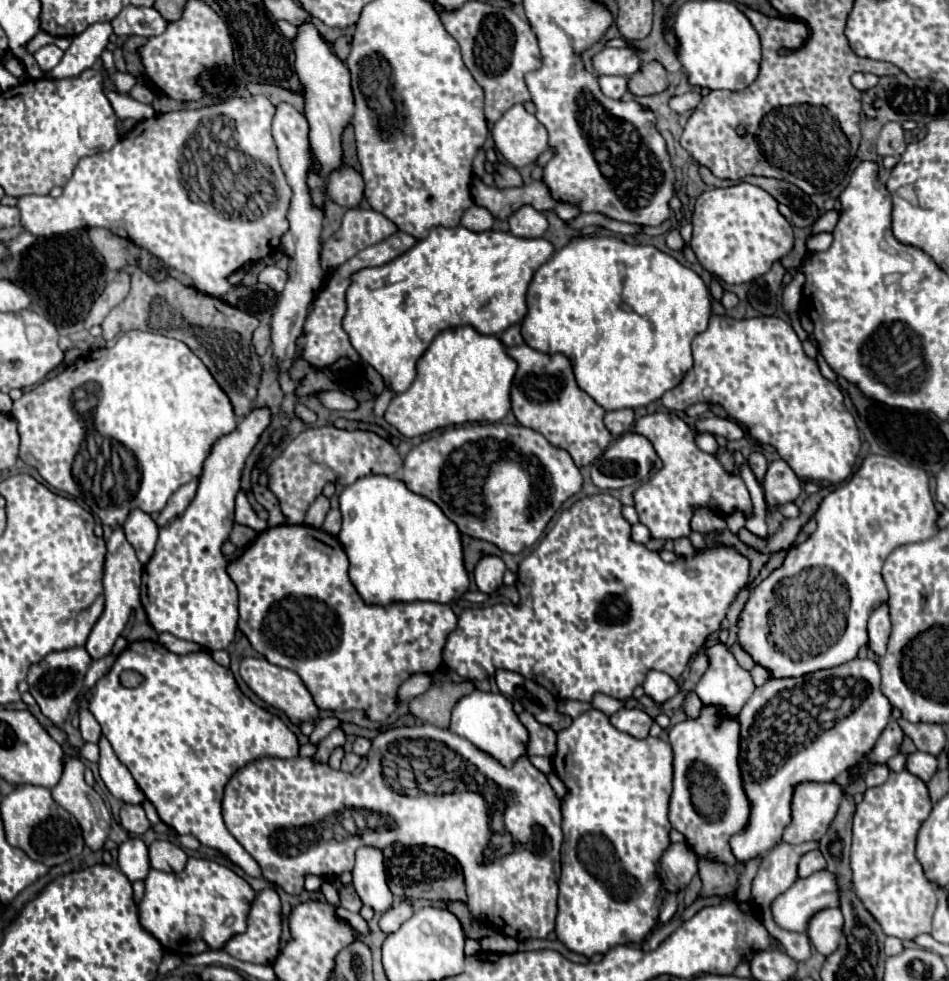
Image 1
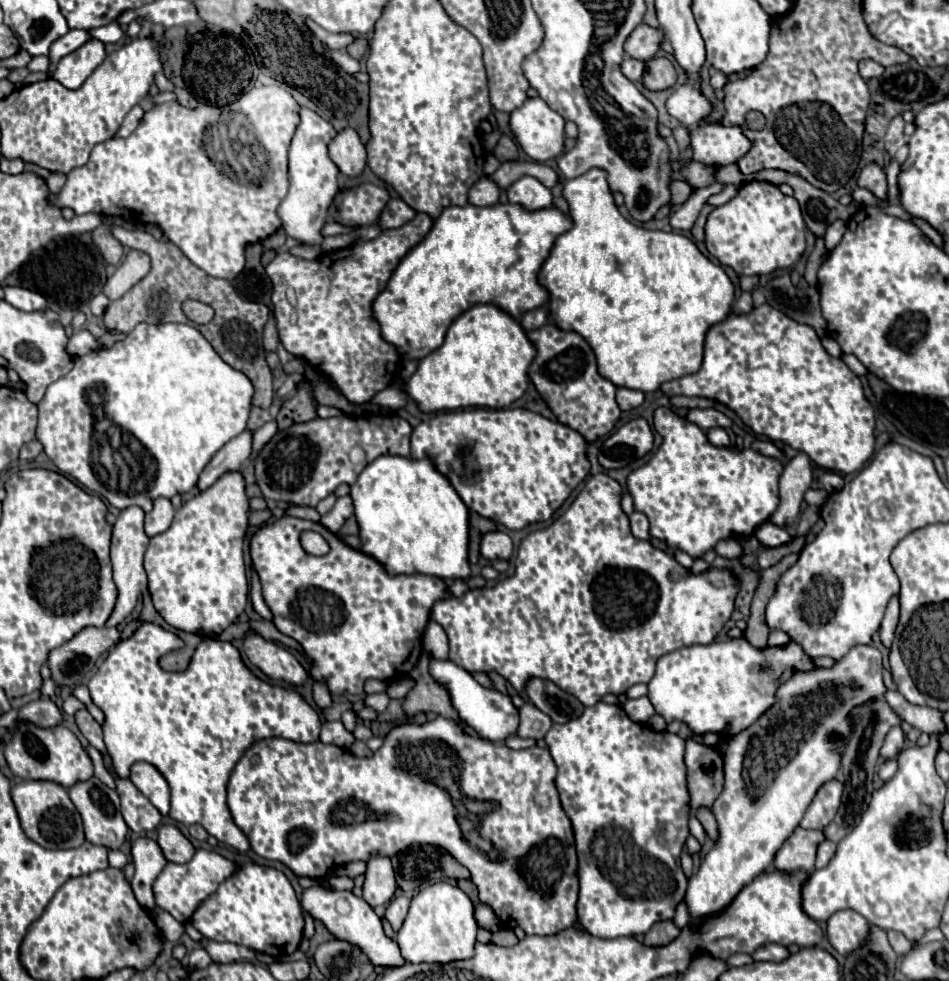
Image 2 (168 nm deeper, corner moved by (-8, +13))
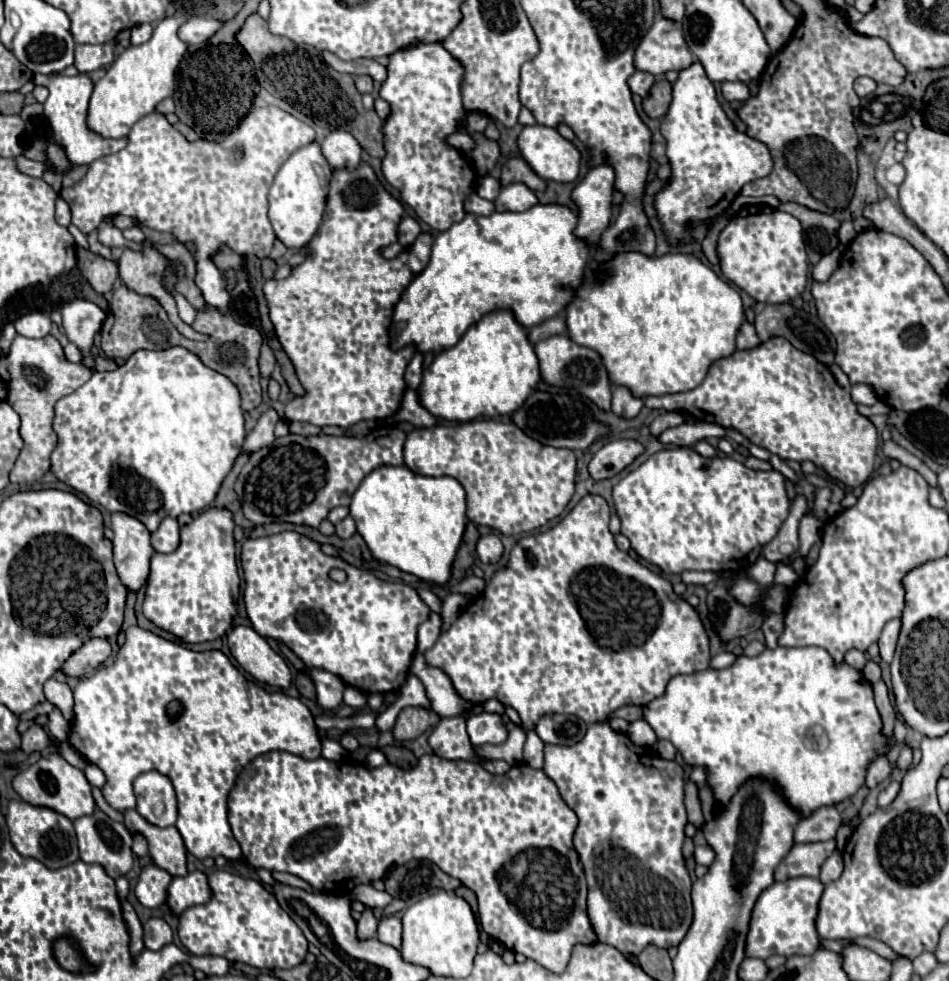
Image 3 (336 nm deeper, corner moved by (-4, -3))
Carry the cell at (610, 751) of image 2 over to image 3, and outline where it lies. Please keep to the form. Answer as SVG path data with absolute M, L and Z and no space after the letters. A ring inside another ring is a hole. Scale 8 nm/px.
M596 722L588 726L588 732L584 740L580 740L574 746L544 746L544 774L558 786L564 802L576 812L580 818L580 824L574 834L574 846L582 860L586 880L588 880L588 916L592 920L592 926L598 934L598 940L604 944L612 944L622 954L634 954L638 956L648 944L654 944L658 948L670 948L678 946L680 940L684 940L690 924L692 924L692 900L690 900L690 888L692 880L682 856L682 842L684 842L684 826L686 826L686 810L684 810L684 772L676 762L668 762L654 754L652 748L640 748L632 744L632 740L612 730L606 722Z

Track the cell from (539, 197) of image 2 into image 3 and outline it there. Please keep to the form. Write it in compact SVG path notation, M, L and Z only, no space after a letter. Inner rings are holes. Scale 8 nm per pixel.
M512 182L508 186L502 186L498 198L494 200L494 206L498 212L502 212L502 210L524 212L536 204L538 204L536 194L526 184L520 184L520 182Z

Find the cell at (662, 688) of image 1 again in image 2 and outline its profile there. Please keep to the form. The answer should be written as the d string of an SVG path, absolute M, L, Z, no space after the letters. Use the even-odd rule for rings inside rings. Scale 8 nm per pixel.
M734 638L728 642L712 642L706 646L688 646L660 656L656 664L656 674L648 684L648 700L666 722L682 720L696 736L704 732L718 734L724 730L726 722L732 724L730 734L736 734L750 726L774 702L774 692L784 680L788 680L798 670L812 668L814 666L810 658L794 642L790 642L788 648L754 648L744 638Z

